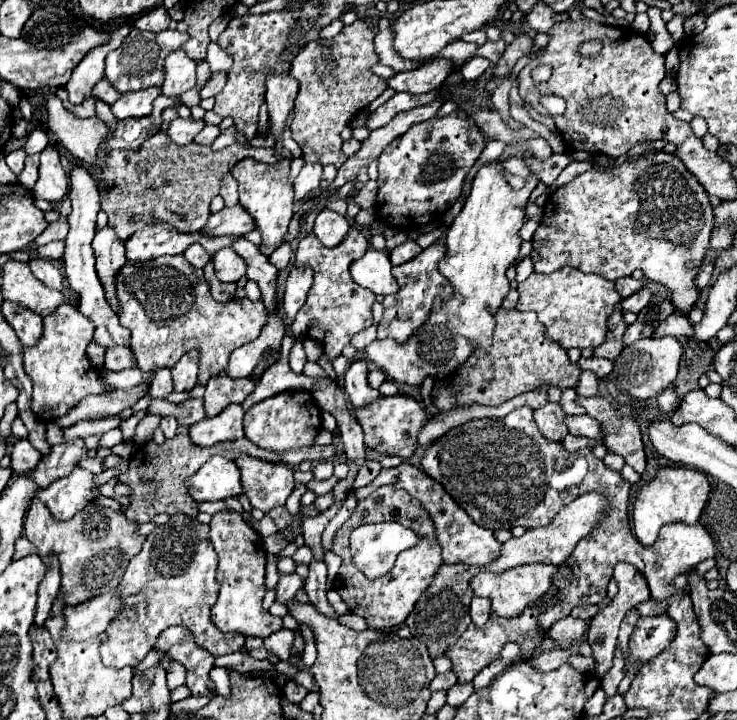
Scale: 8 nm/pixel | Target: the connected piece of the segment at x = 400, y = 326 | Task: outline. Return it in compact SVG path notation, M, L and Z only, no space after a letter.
M433 244L425 248L419 256L415 256L415 260L409 260L407 264L393 268L393 276L399 284L399 292L383 300L385 312L377 326L377 338L393 338L397 342L407 340L411 332L415 332L415 328L419 328L419 324L423 324L423 320L427 320L427 316L431 314L433 298L451 296L451 284L447 284L447 278L443 278L437 270L437 262L443 258L443 254L445 254L445 246Z

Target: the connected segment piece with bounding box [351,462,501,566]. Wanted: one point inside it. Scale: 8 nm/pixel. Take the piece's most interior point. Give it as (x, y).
(463, 542)

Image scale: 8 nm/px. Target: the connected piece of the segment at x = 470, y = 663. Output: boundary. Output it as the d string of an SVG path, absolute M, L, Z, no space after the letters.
M549 598L549 600L545 602L545 606L541 606L541 608L537 608L537 606L527 608L527 612L523 612L523 614L517 616L515 620L507 620L507 618L501 618L501 616L491 614L489 622L487 622L483 628L479 628L479 626L475 626L475 624L469 624L469 628L459 636L457 644L451 646L451 648L445 652L445 656L453 662L453 672L457 674L459 684L471 682L471 680L475 678L475 674L479 674L487 664L491 664L493 660L497 660L503 644L507 644L507 642L519 644L519 648L521 648L521 658L527 660L527 658L533 654L533 650L545 640L545 634L539 632L537 616L539 616L547 606L551 606L551 604L555 604L555 598Z

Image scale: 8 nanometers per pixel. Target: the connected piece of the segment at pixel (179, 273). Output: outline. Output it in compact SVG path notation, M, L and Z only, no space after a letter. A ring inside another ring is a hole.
M161 256L159 260L149 260L147 264L125 264L125 268L119 272L117 278L117 296L119 306L123 308L123 314L119 314L121 326L125 326L131 332L131 350L137 360L137 368L141 372L153 372L157 368L173 368L183 354L189 350L200 351L200 371L198 384L205 386L211 376L217 376L224 371L229 360L229 354L255 340L267 322L267 312L263 302L251 302L245 298L243 302L229 300L227 304L219 304L211 298L211 292L207 288L207 282L203 278L203 270L191 268L187 264L185 256Z

